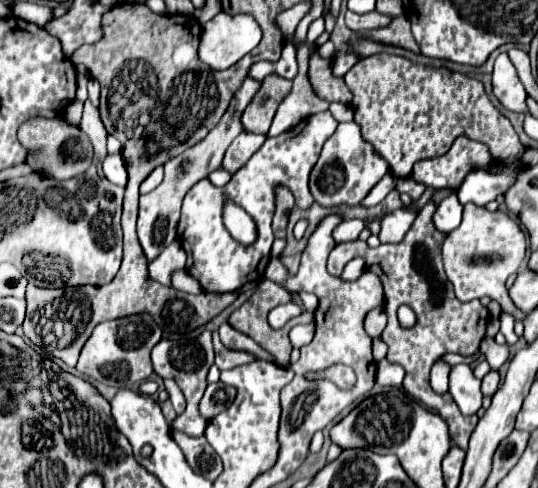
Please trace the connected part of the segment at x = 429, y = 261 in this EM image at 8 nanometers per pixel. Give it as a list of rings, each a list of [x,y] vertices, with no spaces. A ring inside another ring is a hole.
[[[429,201],[417,213],[417,219],[413,221],[411,229],[405,233],[403,241],[397,245],[379,245],[377,249],[371,249],[371,247],[363,245],[361,241],[335,245],[335,249],[331,251],[329,261],[327,261],[327,271],[331,271],[333,276],[340,277],[347,263],[353,257],[361,255],[367,261],[367,269],[373,269],[379,273],[379,277],[385,285],[385,297],[387,297],[385,311],[389,315],[389,323],[381,333],[381,339],[389,347],[387,359],[391,363],[399,363],[405,369],[403,389],[413,399],[421,401],[423,405],[427,405],[427,399],[431,399],[429,409],[435,411],[437,415],[441,415],[445,419],[445,423],[449,425],[451,443],[455,443],[461,449],[467,449],[469,437],[477,425],[477,415],[473,415],[473,417],[461,415],[457,403],[453,401],[449,392],[445,395],[437,395],[431,389],[431,393],[427,393],[429,369],[445,353],[459,353],[459,355],[475,353],[479,349],[481,339],[485,337],[485,325],[489,321],[489,313],[485,311],[485,307],[479,301],[461,303],[455,297],[453,287],[445,277],[443,261],[441,261],[441,243],[445,239],[445,233],[439,233],[431,221],[435,209],[437,209],[437,205],[433,201]],[[401,303],[409,305],[417,315],[417,321],[411,329],[403,329],[397,321],[395,313]]]

